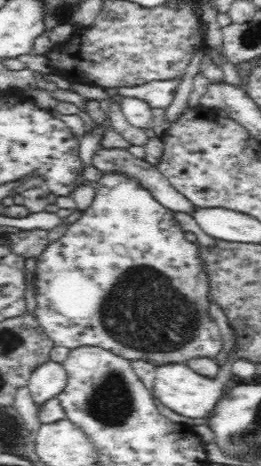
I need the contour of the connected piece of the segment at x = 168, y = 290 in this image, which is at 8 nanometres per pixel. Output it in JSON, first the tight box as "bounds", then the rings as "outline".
{"bounds":[34,176,222,366],"outline":[[[102,176],[95,189],[96,197],[92,204],[83,211],[82,215],[76,222],[71,224],[65,233],[51,240],[44,247],[44,250],[34,257],[34,318],[38,322],[41,330],[51,338],[51,342],[56,345],[72,348],[74,345],[88,344],[96,345],[111,350],[130,360],[142,358],[148,360],[154,366],[168,363],[182,363],[187,358],[198,355],[210,355],[214,358],[214,352],[220,351],[222,336],[218,326],[208,314],[208,304],[204,304],[204,280],[200,280],[202,274],[196,274],[196,266],[199,268],[197,256],[195,256],[196,243],[191,243],[184,239],[184,231],[174,220],[174,211],[170,211],[157,202],[154,202],[148,193],[142,191],[138,184],[133,180],[123,178],[123,176]]]}

